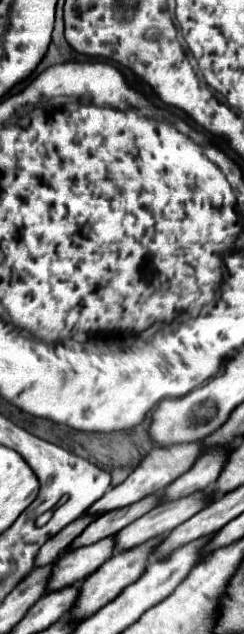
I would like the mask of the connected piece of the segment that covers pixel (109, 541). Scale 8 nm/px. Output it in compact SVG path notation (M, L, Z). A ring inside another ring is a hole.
M116 534L64 554L64 558L60 558L60 562L54 566L54 572L48 580L48 592L82 582L86 576L96 572L108 558L112 558L114 552Z

